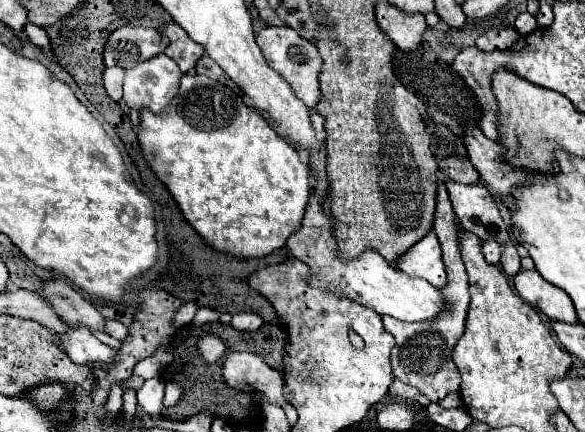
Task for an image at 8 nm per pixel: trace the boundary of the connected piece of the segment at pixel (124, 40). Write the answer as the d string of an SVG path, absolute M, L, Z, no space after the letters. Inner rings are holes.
M123 26L111 32L103 60L105 66L121 66L121 68L131 68L139 64L141 60L149 60L151 56L157 56L165 52L167 48L167 38L153 28L133 28L133 26Z

